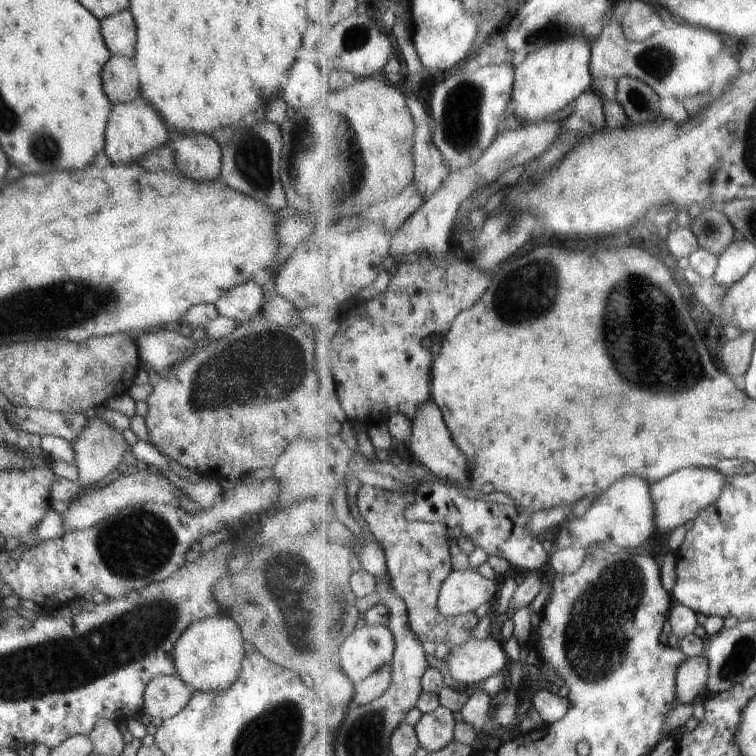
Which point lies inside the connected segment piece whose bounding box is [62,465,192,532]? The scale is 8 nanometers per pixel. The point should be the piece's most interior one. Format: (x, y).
(148, 485)

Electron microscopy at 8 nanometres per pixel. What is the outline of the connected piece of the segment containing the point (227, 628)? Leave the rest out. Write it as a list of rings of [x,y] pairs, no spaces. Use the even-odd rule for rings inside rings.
[[[218,614],[195,621],[182,632],[172,652],[176,676],[189,686],[192,693],[229,688],[241,672],[241,663],[245,658],[243,642],[238,626],[226,616]]]

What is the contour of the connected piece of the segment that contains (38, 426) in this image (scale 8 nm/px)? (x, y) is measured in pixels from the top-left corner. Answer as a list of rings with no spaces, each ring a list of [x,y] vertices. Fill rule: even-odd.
[[[13,406],[12,409],[4,411],[4,416],[16,430],[24,430],[28,434],[38,436],[60,436],[69,443],[80,436],[87,420],[85,413],[60,414],[46,409],[22,406]]]

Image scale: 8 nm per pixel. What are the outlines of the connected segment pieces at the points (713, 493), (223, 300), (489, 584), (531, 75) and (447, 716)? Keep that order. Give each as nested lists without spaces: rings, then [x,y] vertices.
[[[686,467],[675,472],[664,480],[653,484],[652,500],[656,506],[656,524],[658,535],[669,535],[678,528],[686,526],[690,520],[696,520],[701,512],[716,504],[722,496],[726,482],[729,478],[724,476],[717,468]]]
[[[250,280],[225,292],[214,305],[220,316],[235,320],[241,325],[262,312],[262,302],[264,302],[262,288]]]
[[[454,570],[443,585],[439,608],[448,617],[467,615],[486,602],[497,602],[499,590],[497,581],[484,578],[478,570]]]
[[[566,38],[560,44],[552,44],[542,48],[536,54],[530,54],[526,58],[526,62],[519,64],[516,67],[516,78],[514,82],[514,90],[512,94],[511,111],[520,118],[524,125],[537,125],[538,123],[545,123],[545,118],[550,118],[562,112],[566,106],[573,104],[584,96],[586,92],[595,90],[594,75],[592,70],[592,44],[588,38]]]
[[[442,705],[435,712],[424,713],[415,728],[421,746],[432,754],[454,741],[456,718],[452,711]]]

